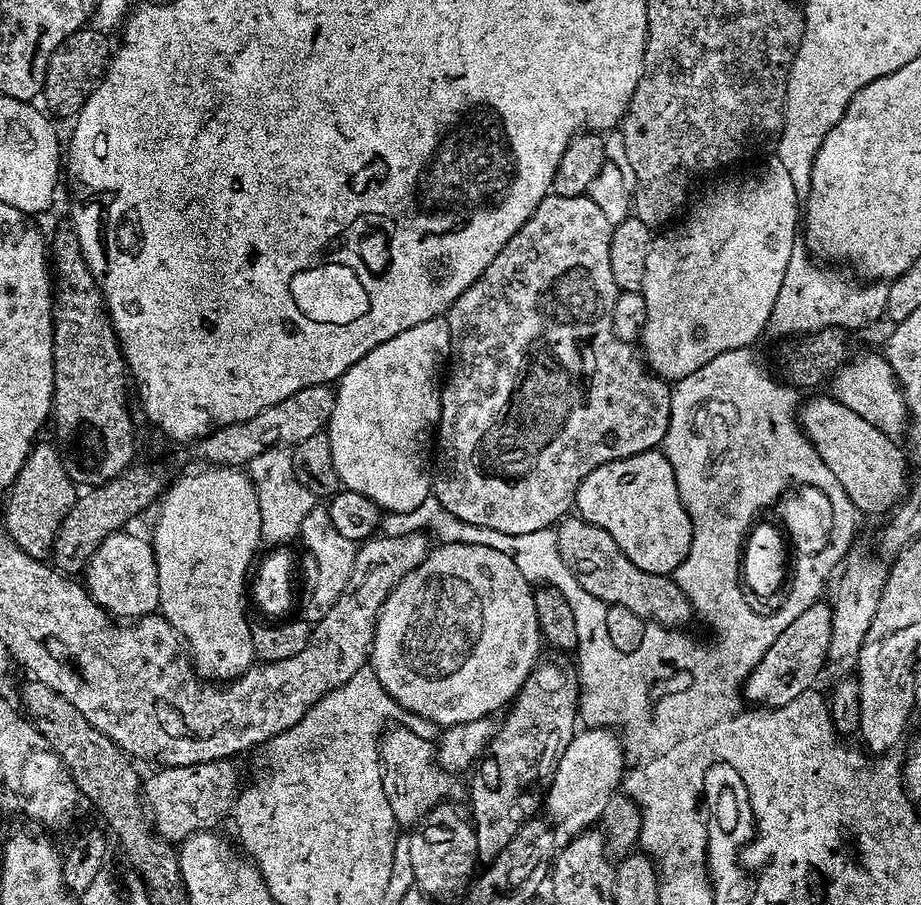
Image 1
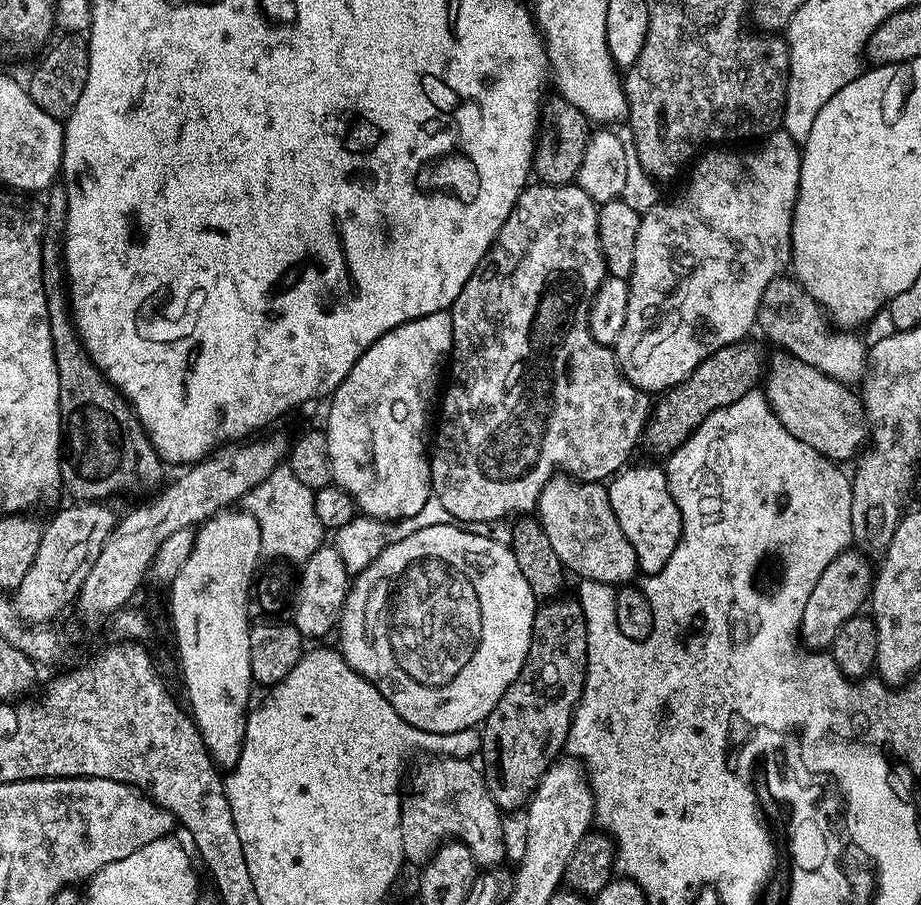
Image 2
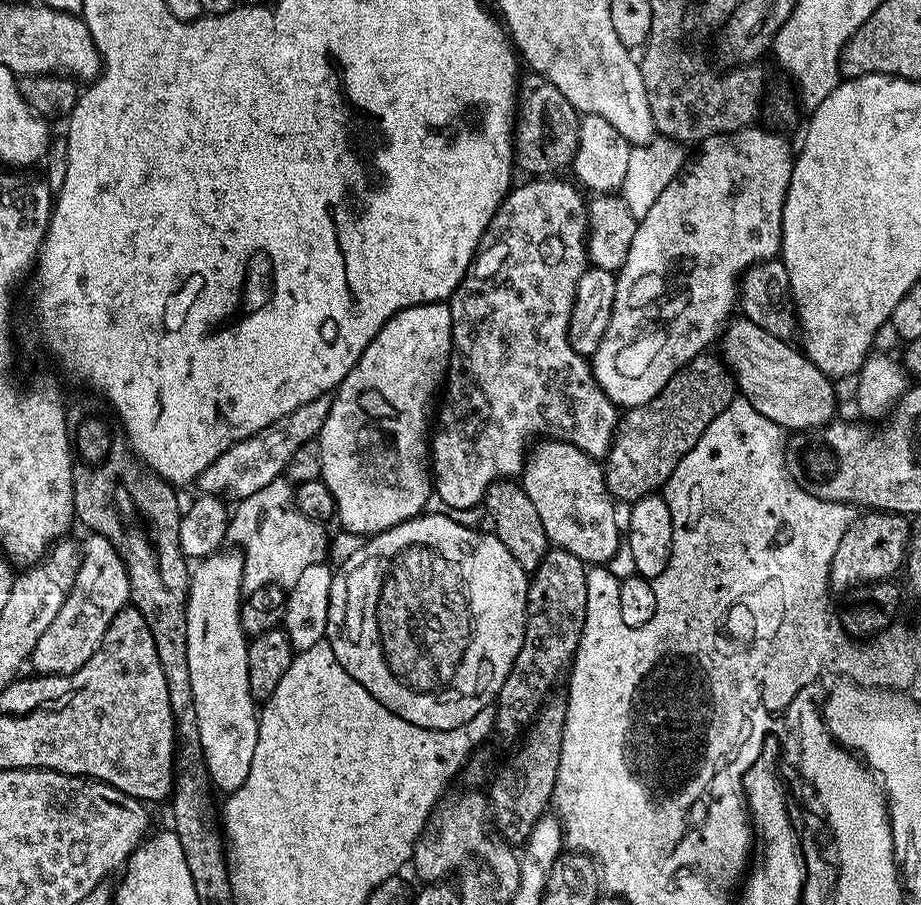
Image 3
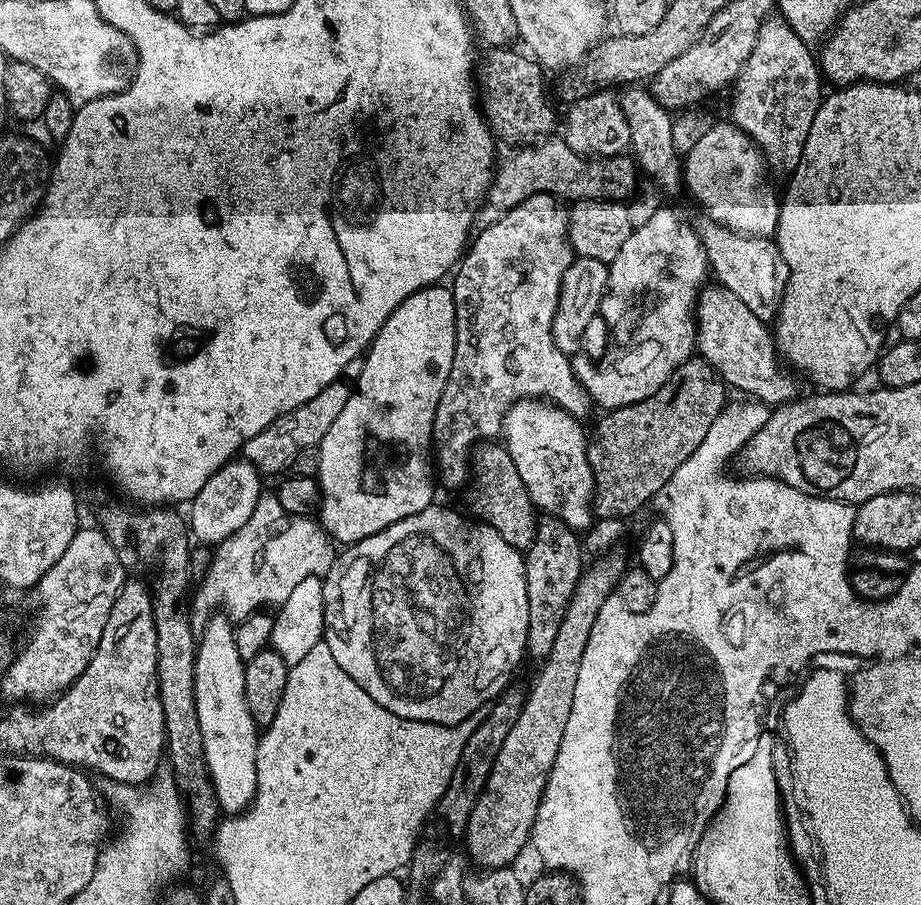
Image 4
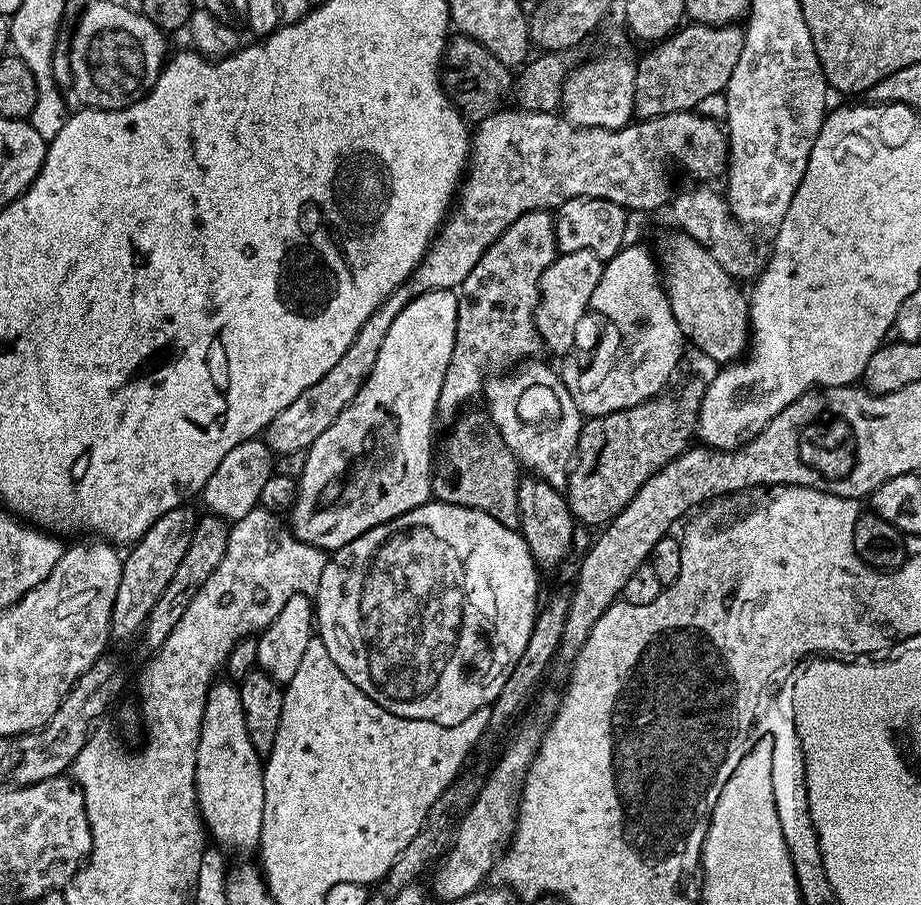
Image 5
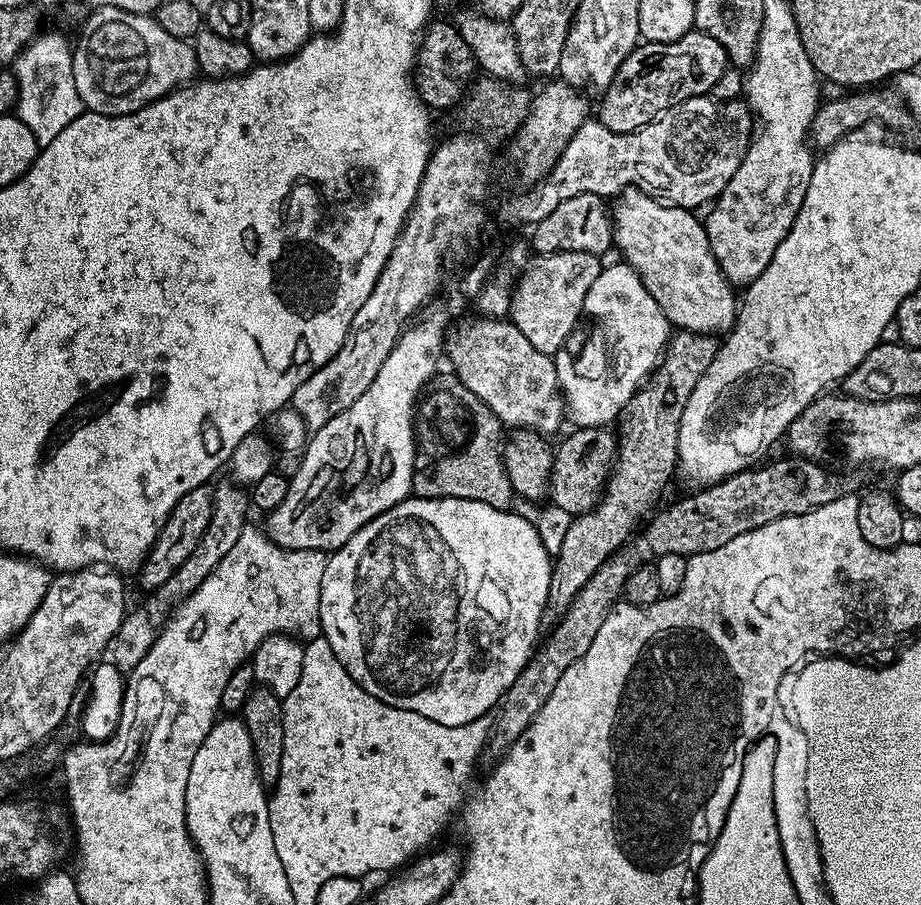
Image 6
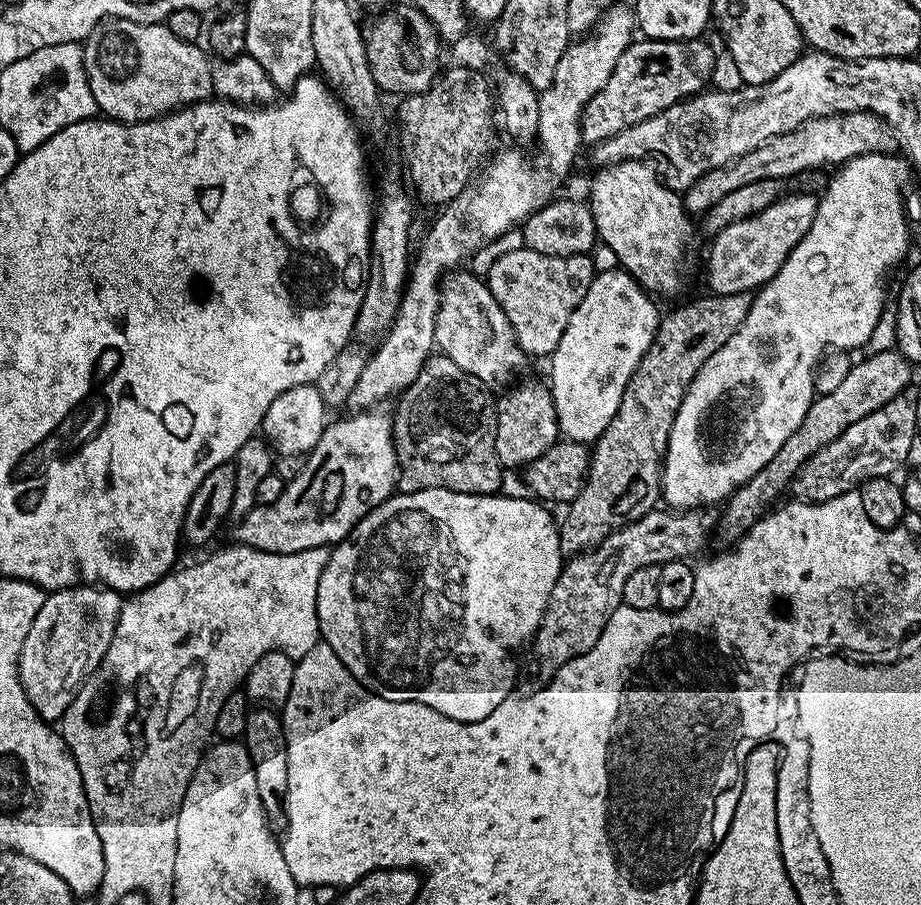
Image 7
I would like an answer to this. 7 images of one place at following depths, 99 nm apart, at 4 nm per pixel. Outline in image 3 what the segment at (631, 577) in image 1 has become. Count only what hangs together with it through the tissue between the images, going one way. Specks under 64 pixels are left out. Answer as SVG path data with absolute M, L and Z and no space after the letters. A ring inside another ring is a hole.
M544 438L529 451L522 473L522 486L542 518L549 545L574 554L588 566L607 565L622 548L622 524L616 521L617 505L608 492L604 471L597 457L578 450L578 446Z

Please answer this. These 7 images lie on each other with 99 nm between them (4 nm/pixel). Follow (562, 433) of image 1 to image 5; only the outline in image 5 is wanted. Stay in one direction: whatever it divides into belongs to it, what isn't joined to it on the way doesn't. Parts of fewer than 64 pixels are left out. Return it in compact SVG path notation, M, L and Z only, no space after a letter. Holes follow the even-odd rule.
M551 211L527 212L522 214L522 218L518 218L511 224L504 233L502 233L486 250L486 254L482 254L482 258L478 258L478 266L474 266L474 270L470 270L470 274L466 274L466 278L458 289L458 326L454 334L454 350L450 354L450 366L446 366L446 378L442 378L442 390L438 394L438 406L436 407L436 420L444 423L444 426L451 425L455 421L458 413L465 407L467 400L472 400L475 396L479 397L483 393L486 378L493 374L503 374L514 368L517 364L527 361L529 358L537 355L536 351L541 351L542 341L538 330L536 329L536 304L540 300L540 279L546 270L546 266L550 266L550 262L554 262L558 255L556 246L556 221Z

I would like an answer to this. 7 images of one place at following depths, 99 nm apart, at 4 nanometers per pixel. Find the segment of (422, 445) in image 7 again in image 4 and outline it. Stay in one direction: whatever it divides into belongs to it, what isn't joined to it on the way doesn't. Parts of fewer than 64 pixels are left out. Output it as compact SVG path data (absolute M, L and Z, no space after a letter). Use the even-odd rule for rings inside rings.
M484 442L470 457L470 489L472 488L473 517L490 525L510 546L527 550L536 537L538 512L526 490L526 482L518 475L514 458L500 442Z

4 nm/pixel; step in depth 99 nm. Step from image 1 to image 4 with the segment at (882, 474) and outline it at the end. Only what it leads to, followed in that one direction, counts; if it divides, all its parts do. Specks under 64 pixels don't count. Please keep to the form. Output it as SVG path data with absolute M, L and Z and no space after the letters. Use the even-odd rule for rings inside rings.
M708 286L701 291L700 299L696 301L696 348L698 356L713 367L729 389L737 388L748 395L745 397L769 406L789 404L797 399L797 377L782 363L776 350L773 329L765 321L758 319L735 294L730 294L730 290Z

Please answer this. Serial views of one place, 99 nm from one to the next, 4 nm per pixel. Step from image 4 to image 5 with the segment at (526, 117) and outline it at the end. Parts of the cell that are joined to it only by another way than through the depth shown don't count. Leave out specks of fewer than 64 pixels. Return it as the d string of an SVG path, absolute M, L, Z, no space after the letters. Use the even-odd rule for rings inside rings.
M456 34L444 46L442 83L445 94L461 116L472 122L479 122L490 114L501 111L503 104L500 103L509 99L514 76L509 65L498 62L498 58L494 58L494 54L486 50L486 46L474 42L466 35Z

